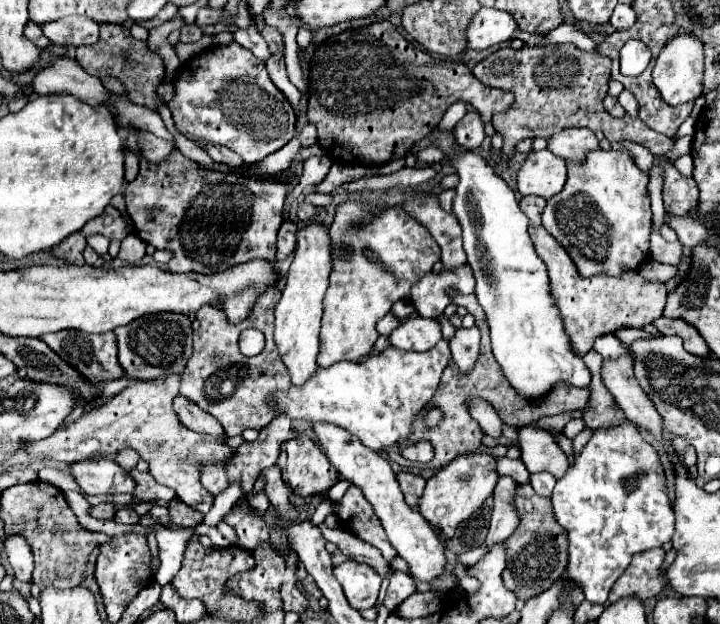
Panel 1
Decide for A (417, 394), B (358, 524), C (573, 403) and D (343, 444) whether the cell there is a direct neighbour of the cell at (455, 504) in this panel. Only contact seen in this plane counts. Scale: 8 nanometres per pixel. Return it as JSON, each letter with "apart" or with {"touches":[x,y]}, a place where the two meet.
{"A":"apart","B":"apart","C":{"touches":[458,456]},"D":{"touches":[425,518]}}

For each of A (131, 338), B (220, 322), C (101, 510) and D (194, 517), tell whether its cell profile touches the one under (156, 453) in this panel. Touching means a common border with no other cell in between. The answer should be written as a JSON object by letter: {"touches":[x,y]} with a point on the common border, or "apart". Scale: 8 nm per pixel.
{"A":{"touches":[159,379]},"B":{"touches":[180,383]},"C":"apart","D":{"touches":[190,506]}}

